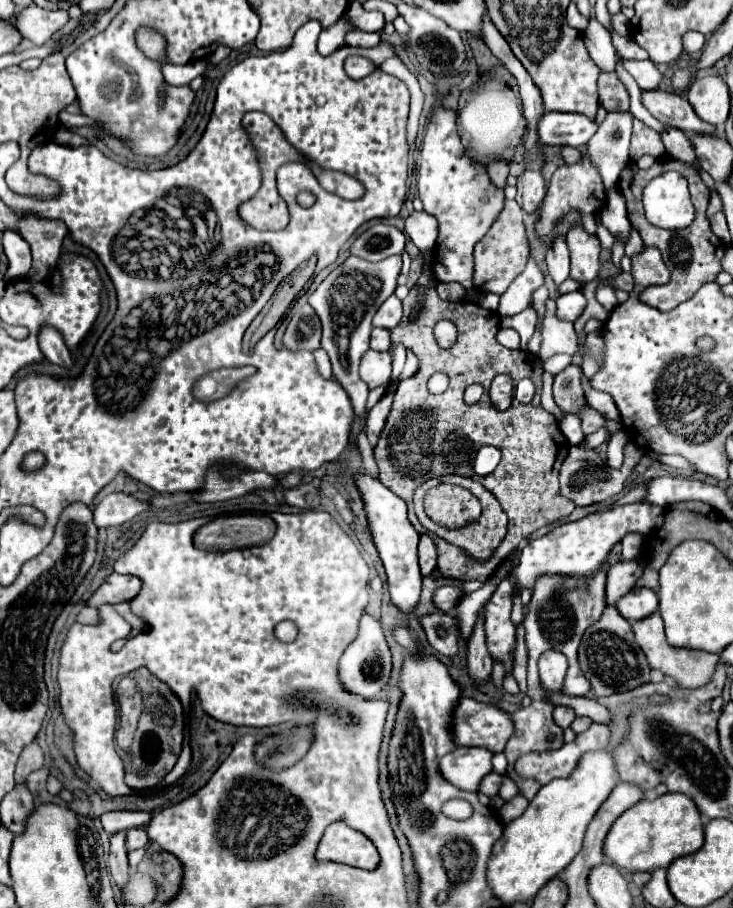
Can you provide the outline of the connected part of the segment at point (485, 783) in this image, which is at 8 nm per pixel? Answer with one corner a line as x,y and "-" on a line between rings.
492,771
492,773
488,773
488,775
480,781
478,791
484,793
484,795
488,795
488,797
494,797
494,795
498,795
500,783
502,783
502,775
498,775
498,773

